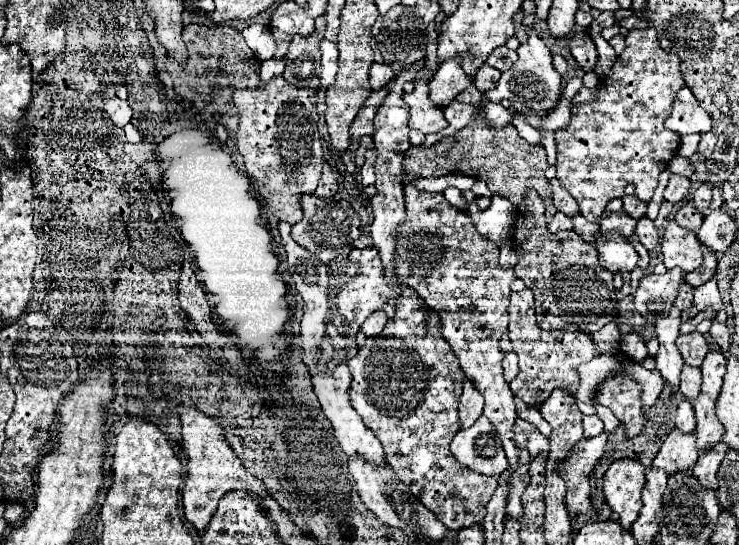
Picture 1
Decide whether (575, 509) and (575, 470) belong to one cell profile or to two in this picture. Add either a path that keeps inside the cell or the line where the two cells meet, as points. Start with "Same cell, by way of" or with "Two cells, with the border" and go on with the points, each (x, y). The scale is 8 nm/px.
Same cell, by way of (572, 490)

